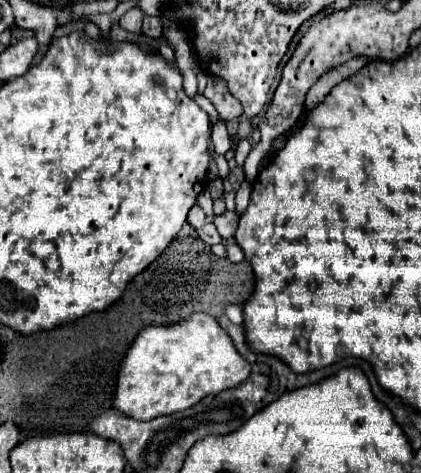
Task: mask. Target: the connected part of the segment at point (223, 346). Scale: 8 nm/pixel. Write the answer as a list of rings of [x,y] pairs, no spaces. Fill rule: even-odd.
[[[192,313],[188,317],[188,321],[182,321],[172,327],[146,327],[136,337],[136,341],[128,349],[128,357],[124,357],[124,365],[120,367],[120,373],[118,373],[118,389],[116,389],[114,405],[116,405],[116,409],[120,409],[122,413],[128,413],[130,417],[148,421],[158,415],[184,411],[184,409],[196,405],[206,395],[216,395],[216,393],[222,393],[228,389],[236,389],[236,387],[240,387],[240,383],[244,383],[250,377],[250,371],[252,371],[252,367],[238,353],[228,331],[222,329],[222,325],[210,315]]]

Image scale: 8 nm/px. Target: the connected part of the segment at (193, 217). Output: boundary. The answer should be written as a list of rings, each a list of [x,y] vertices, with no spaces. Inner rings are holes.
[[[194,205],[194,207],[190,209],[190,213],[188,213],[188,223],[190,223],[192,227],[200,229],[200,227],[202,227],[206,221],[208,221],[208,219],[206,219],[204,211],[202,211],[198,205]]]

